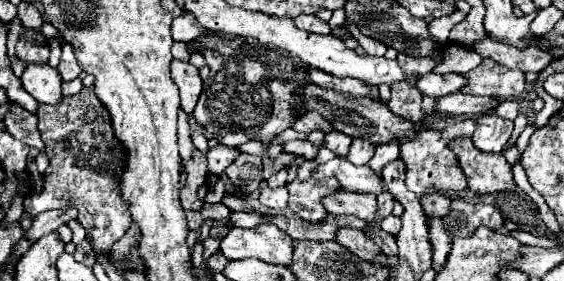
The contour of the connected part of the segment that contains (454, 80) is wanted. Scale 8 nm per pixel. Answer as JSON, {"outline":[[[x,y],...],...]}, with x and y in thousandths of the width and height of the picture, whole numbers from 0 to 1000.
{"outline":[[[757,260],[752,274],[745,274],[738,310],[748,338],[787,345],[787,338],[816,324],[823,310],[823,295],[826,295],[826,274],[812,260]]]}

